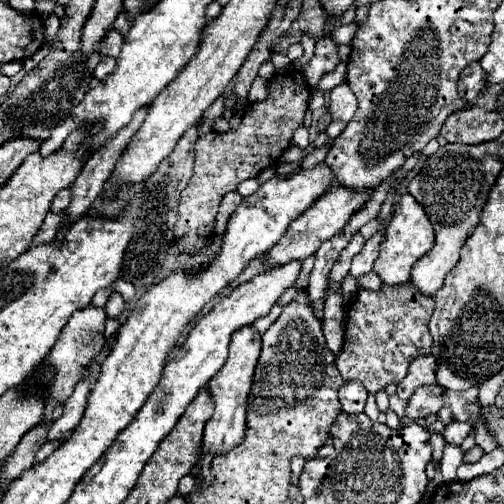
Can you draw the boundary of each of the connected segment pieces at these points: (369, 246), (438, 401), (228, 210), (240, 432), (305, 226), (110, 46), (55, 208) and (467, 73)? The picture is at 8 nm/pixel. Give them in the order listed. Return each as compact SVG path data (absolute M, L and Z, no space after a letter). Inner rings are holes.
M378 230L362 248L362 252L358 256L354 256L352 260L352 268L350 268L350 276L352 278L362 278L366 276L368 272L372 272L372 266L378 258L378 248L380 248L380 242L382 242L382 236L384 236L384 230Z
M428 386L428 388L418 388L412 398L408 400L408 406L404 410L404 416L412 422L418 422L422 418L426 418L428 414L436 414L442 406L442 392L444 388L440 386Z
M228 192L224 198L222 198L222 204L220 204L220 210L218 210L218 216L216 216L216 222L214 222L214 236L220 236L224 232L224 224L228 224L228 216L236 210L236 206L242 202L244 198L238 194L238 192Z
M244 326L238 332L232 334L230 340L230 354L228 360L224 364L224 368L208 382L208 392L214 398L216 410L212 414L212 418L206 422L204 428L204 438L202 438L202 456L210 454L212 458L226 454L230 450L234 450L236 446L240 446L246 438L246 402L248 402L248 394L250 394L250 386L252 386L252 376L254 376L254 368L260 356L260 336L252 326Z
M334 186L330 192L326 192L324 196L320 196L312 208L308 208L308 212L300 214L298 220L294 220L288 228L288 232L272 246L272 252L266 252L264 256L268 258L268 262L272 266L278 264L288 264L292 260L304 260L308 256L312 256L322 242L330 240L336 232L340 232L340 228L348 222L348 216L352 216L352 212L356 212L356 208L360 208L360 204L364 204L364 196L368 196L368 192L362 192L360 196L352 196L352 192L348 192L346 188Z
M108 30L106 36L104 36L102 42L100 42L100 56L102 56L102 58L106 58L106 56L118 58L120 46L122 46L122 36L120 36L116 30Z
M60 190L60 192L56 194L56 198L54 198L52 206L50 206L50 212L60 214L60 212L68 206L68 200L70 200L70 190Z
M472 62L470 66L466 66L460 74L460 82L458 82L458 94L462 96L462 100L472 106L478 92L484 88L486 84L486 72L480 68L478 62Z

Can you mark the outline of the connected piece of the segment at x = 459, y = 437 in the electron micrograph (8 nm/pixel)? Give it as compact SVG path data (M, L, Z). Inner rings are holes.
M452 420L446 428L444 428L444 438L446 442L450 444L462 444L462 440L466 438L466 434L472 430L472 424L470 422L458 422L458 420Z

